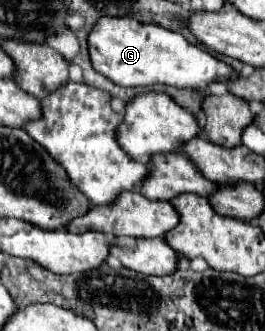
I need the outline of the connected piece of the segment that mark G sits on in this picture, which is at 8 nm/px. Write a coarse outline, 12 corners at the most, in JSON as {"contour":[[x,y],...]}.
{"contour":[[98,19],[92,67],[122,87],[204,91],[234,71],[180,33]]}

